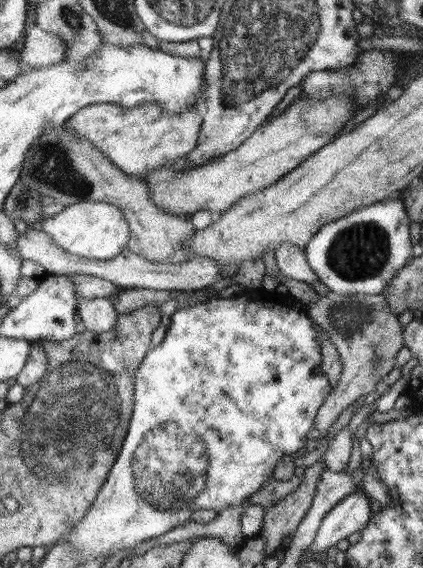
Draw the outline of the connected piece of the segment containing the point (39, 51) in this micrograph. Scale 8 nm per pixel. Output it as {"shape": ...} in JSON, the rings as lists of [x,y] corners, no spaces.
{"shape":[[[33,25],[23,35],[23,51],[16,53],[24,66],[31,68],[49,67],[66,59],[68,45],[54,33]]]}

